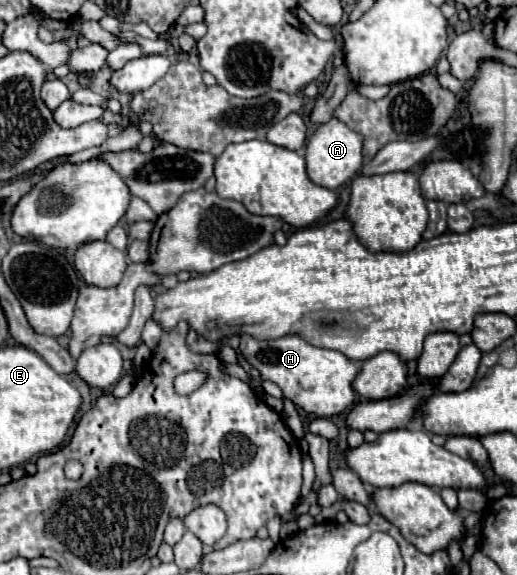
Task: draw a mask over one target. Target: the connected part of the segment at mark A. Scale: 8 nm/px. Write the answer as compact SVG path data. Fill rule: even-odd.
M331 118L327 124L321 124L313 134L313 138L307 142L305 160L311 182L329 190L337 190L339 186L349 182L363 166L361 148L363 148L363 136L351 130L349 126L345 126L343 122L339 122L337 118Z

